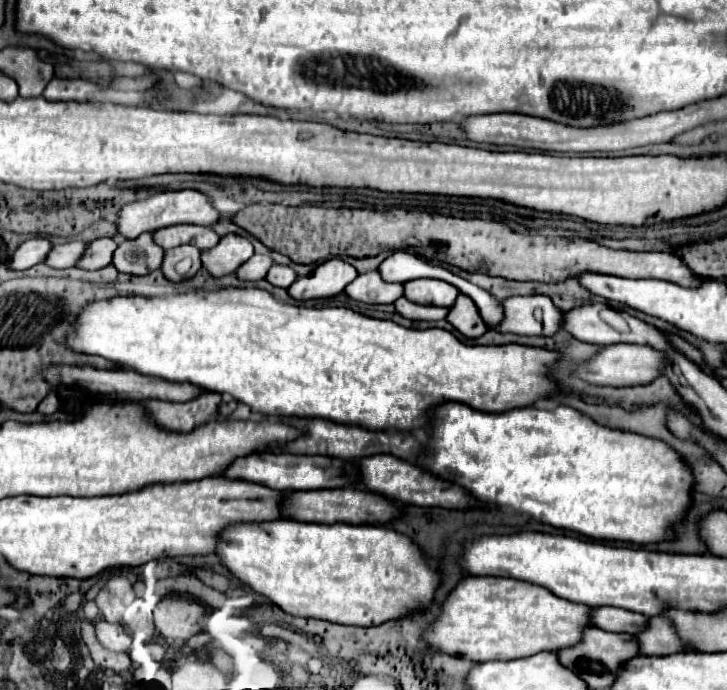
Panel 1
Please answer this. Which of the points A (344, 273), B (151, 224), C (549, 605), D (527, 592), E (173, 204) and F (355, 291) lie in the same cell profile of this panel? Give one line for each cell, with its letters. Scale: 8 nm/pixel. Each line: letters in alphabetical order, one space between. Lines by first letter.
A
B E
C D
F

